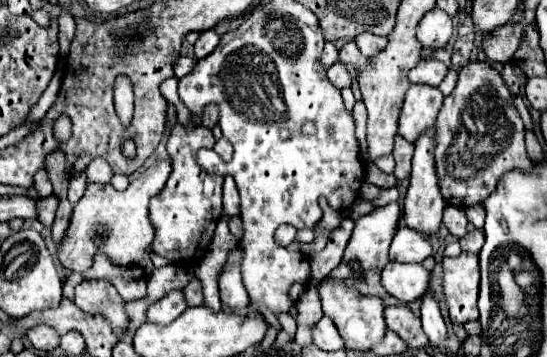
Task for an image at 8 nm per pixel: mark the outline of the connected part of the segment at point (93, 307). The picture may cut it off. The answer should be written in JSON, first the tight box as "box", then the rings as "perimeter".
{"box":[75,279,129,339],"perimeter":[[[91,279],[79,283],[75,287],[75,303],[85,313],[103,315],[105,319],[109,319],[117,337],[123,339],[129,317],[123,309],[123,299],[113,287],[113,283],[109,283],[107,279]]]}

